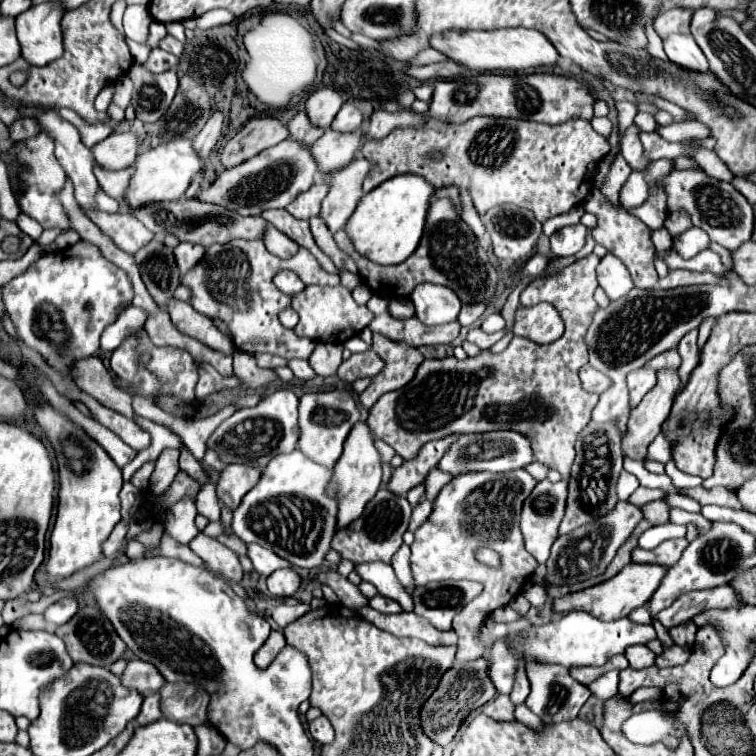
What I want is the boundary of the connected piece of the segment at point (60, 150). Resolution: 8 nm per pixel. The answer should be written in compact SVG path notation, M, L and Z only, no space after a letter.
M40 106L40 110L42 110L42 114L38 116L38 124L56 140L56 158L58 158L60 166L64 168L64 172L68 174L68 178L72 180L72 184L74 184L74 196L76 196L78 206L80 206L82 210L98 210L98 208L96 208L96 192L98 192L100 186L98 186L96 176L94 176L94 172L92 172L92 166L94 166L94 156L92 156L92 152L82 144L78 130L76 130L72 124L68 124L66 120L62 120L62 118L56 114L54 108L42 108L42 106Z

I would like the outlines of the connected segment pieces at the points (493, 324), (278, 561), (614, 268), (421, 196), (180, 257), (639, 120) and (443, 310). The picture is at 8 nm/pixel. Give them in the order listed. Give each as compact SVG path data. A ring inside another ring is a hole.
M494 313L493 316L484 320L481 328L485 332L496 332L504 329L506 323L500 313Z
M248 544L248 558L254 564L254 572L258 572L260 576L265 577L268 577L278 569L289 568L291 566L287 560L276 556L268 548L262 548L260 544Z
M606 254L600 264L598 264L598 282L600 282L600 288L604 288L606 296L610 300L618 300L620 296L626 296L634 284L632 284L632 278L628 276L628 270L624 268L624 264L612 256L612 254Z
M400 174L388 178L388 182L382 182L360 200L344 230L362 256L376 264L400 264L420 244L434 192L436 190L432 184L416 174Z
M182 242L174 248L174 256L176 256L176 262L180 266L180 274L186 274L204 256L204 246Z
M646 113L646 116L636 116L634 118L634 124L644 132L653 132L656 130L656 121L650 113Z
M420 284L410 300L414 302L416 308L416 318L424 324L424 326L438 326L438 324L446 324L458 318L460 314L460 300L458 296L444 286L436 286L436 284Z

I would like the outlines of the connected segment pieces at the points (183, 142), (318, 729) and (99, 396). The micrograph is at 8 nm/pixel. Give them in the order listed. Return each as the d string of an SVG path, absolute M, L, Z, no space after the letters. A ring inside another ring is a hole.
M174 138L136 158L136 172L126 190L128 202L138 208L156 200L178 200L184 196L192 178L204 170L204 160L194 152L190 138Z
M320 716L314 722L310 722L310 734L314 740L318 740L322 744L330 744L334 738L334 728L326 716Z
M98 356L80 360L76 364L76 382L78 388L96 398L100 404L132 418L134 410L130 406L130 396L122 396L122 390L116 388L110 372L106 370Z

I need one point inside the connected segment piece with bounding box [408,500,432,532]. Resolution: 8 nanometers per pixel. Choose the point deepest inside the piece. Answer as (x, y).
(424, 509)

